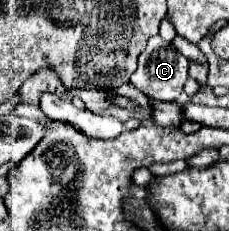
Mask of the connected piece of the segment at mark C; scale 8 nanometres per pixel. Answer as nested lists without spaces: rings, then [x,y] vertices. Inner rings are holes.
[[[159,35],[147,41],[139,57],[139,67],[131,75],[131,83],[147,97],[159,101],[175,101],[189,77],[189,61]]]

